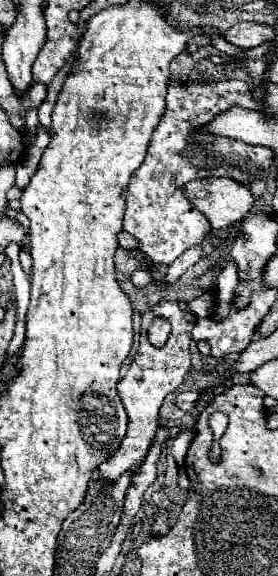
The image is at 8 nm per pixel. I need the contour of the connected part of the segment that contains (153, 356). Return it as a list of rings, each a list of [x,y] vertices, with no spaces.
[[[177,306],[177,312],[173,312],[173,318],[171,318],[173,330],[171,330],[169,340],[163,348],[155,348],[149,344],[147,334],[145,334],[147,318],[149,316],[143,316],[141,344],[139,344],[139,350],[135,354],[135,360],[131,362],[125,378],[119,382],[119,398],[123,400],[123,406],[125,406],[127,416],[129,416],[129,430],[127,430],[119,450],[107,462],[103,462],[99,466],[99,476],[107,482],[115,482],[123,472],[135,472],[141,466],[141,462],[145,460],[149,446],[159,430],[157,412],[159,412],[165,396],[181,386],[181,382],[185,380],[185,376],[189,374],[189,368],[191,368],[189,344],[191,344],[191,330],[193,330],[197,318],[191,312],[181,310]]]

